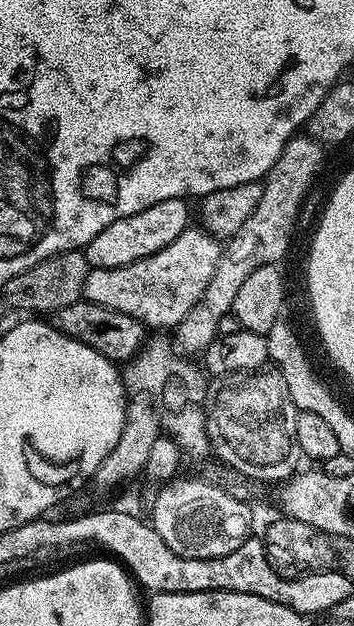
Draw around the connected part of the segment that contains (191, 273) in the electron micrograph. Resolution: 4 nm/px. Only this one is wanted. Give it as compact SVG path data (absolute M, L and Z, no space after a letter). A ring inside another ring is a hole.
M203 227L186 228L182 231L182 235L178 235L178 239L174 239L174 243L170 243L170 247L162 247L162 251L146 259L138 259L126 267L89 268L83 300L98 303L102 307L110 307L110 311L122 311L144 322L145 326L152 328L153 325L156 329L171 330L178 323L182 323L182 319L186 319L186 314L190 312L190 307L194 307L194 303L202 299L202 291L206 291L206 286L210 284L210 278L214 276L214 267L218 267L221 248L221 242L207 229Z

